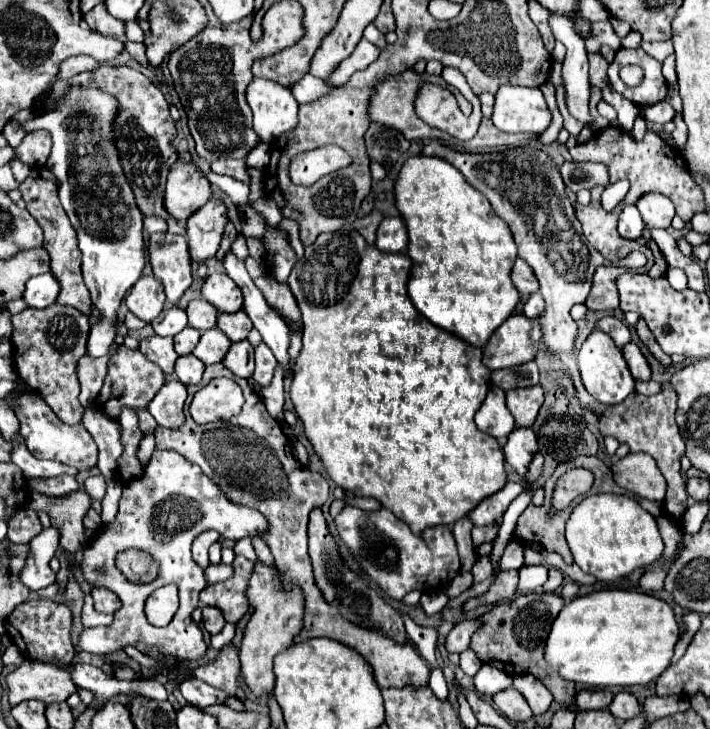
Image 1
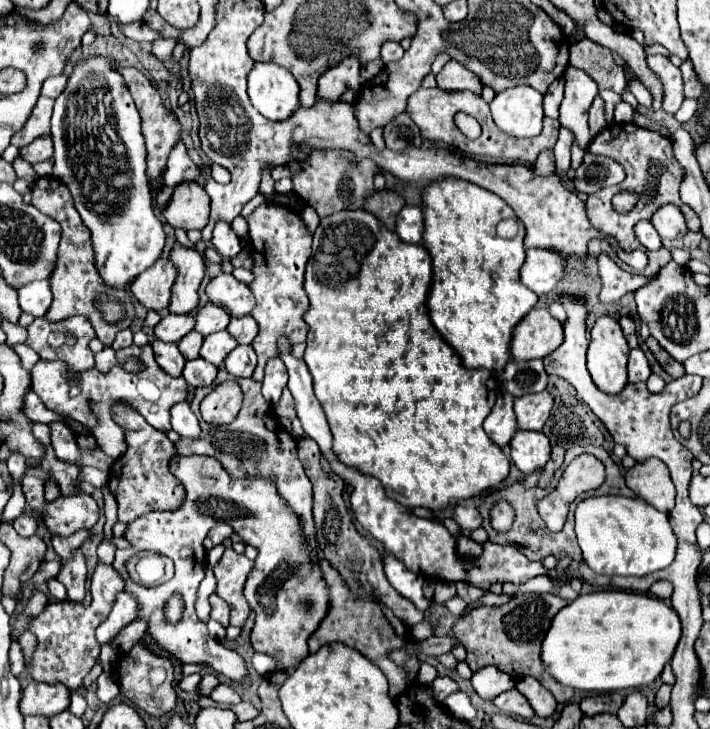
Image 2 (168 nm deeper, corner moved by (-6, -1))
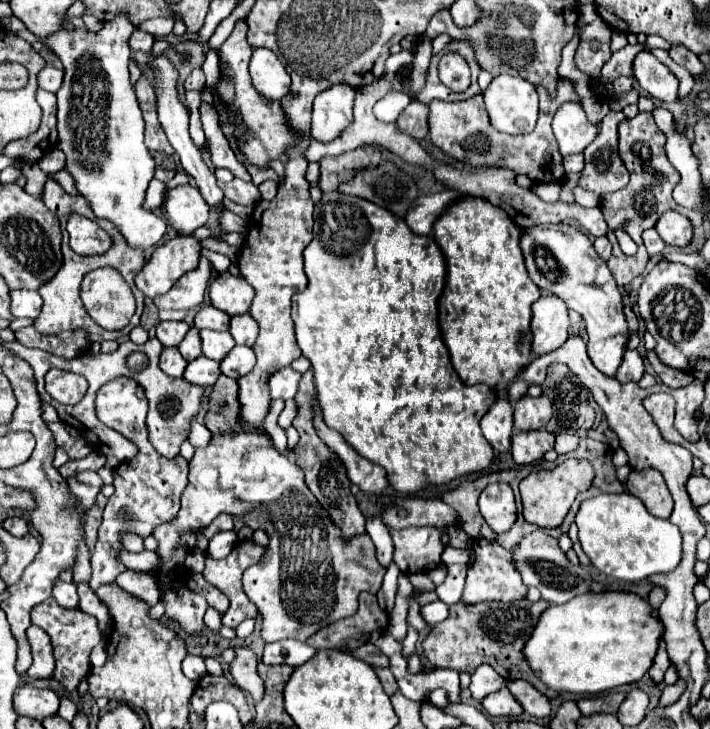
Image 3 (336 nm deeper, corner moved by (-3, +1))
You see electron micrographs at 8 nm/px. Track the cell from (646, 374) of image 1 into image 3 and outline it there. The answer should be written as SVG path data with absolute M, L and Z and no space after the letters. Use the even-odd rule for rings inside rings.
M626 350L624 360L618 368L616 380L620 380L620 382L640 382L642 376L644 376L642 356L638 354L638 350Z

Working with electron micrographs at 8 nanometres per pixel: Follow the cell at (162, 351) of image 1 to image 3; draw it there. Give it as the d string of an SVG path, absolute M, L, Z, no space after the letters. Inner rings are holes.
M164 348L160 354L160 368L174 378L180 378L184 374L186 368L186 360L182 358L182 354L178 352L178 348Z

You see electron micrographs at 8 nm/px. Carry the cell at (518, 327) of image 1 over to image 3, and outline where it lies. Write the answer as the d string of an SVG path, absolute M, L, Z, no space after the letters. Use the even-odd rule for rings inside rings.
M542 296L532 304L532 354L540 356L562 346L570 334L568 308L558 296Z

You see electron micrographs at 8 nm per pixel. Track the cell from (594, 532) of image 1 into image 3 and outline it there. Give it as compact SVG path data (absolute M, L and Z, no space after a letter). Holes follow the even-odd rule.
M598 494L580 504L576 514L578 540L590 562L606 576L638 582L652 574L674 570L682 558L680 530L670 520L652 516L640 498L622 494Z

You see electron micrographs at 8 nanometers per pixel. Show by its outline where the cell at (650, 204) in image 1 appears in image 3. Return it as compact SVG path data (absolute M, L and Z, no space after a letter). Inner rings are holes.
M668 210L668 214L660 216L660 222L656 224L656 230L660 238L670 246L688 246L692 240L692 224L684 214L676 210Z

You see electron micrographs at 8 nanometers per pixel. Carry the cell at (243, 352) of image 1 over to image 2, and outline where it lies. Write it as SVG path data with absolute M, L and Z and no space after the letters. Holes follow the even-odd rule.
M237 346L225 360L225 370L239 378L251 378L257 366L257 354L251 346Z

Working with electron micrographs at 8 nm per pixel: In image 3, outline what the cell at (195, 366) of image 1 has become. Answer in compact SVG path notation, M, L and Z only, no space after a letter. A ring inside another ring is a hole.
M198 356L184 370L184 378L190 384L198 386L212 386L218 380L218 376L220 376L220 364L206 356Z

